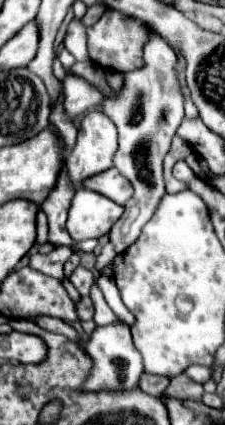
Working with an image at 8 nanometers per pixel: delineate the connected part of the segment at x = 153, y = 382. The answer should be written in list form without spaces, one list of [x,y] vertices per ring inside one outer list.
[[[143,374],[141,376],[141,382],[139,382],[139,388],[143,388],[143,392],[145,394],[149,394],[149,396],[161,396],[161,392],[167,388],[167,384],[169,384],[169,378],[165,378],[165,376],[151,376],[151,374]]]

